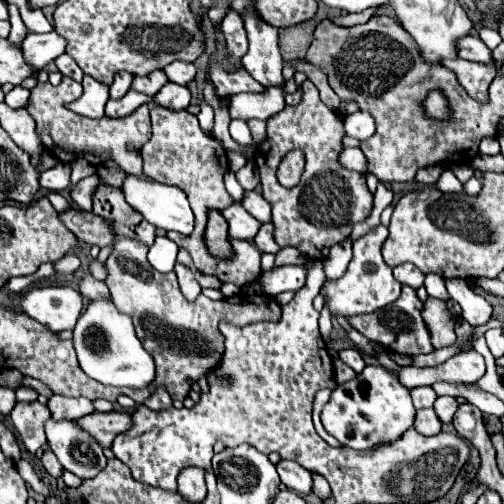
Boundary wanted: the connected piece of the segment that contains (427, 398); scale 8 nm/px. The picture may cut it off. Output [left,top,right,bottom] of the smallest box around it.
[410,386,438,410]

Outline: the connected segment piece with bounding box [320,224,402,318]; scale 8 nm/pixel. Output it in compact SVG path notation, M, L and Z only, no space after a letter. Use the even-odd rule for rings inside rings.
M376 226L372 232L362 236L354 242L354 258L348 264L348 270L338 280L326 280L320 290L320 294L326 298L326 308L332 316L356 316L356 314L368 314L384 308L386 304L392 304L402 290L402 284L392 276L392 268L382 260L382 244L388 236L386 226Z

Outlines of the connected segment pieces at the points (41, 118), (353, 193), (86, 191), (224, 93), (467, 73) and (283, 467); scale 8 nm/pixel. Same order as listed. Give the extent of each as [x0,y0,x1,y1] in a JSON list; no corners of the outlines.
[[26,78,150,174],[254,80,374,260],[70,174,98,212],[210,64,264,98],[442,58,496,102],[276,460,312,494]]

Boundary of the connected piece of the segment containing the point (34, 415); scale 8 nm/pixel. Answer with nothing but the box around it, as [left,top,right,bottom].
[10,402,50,454]

